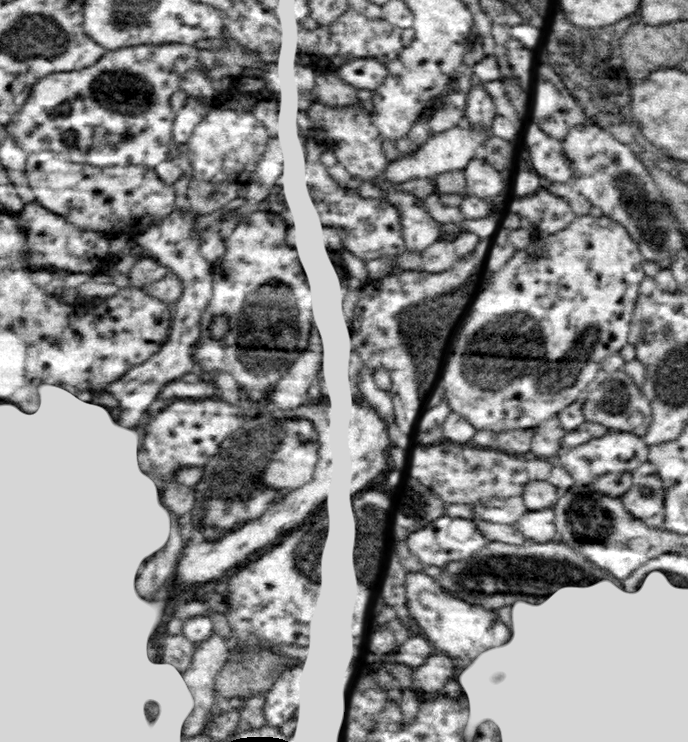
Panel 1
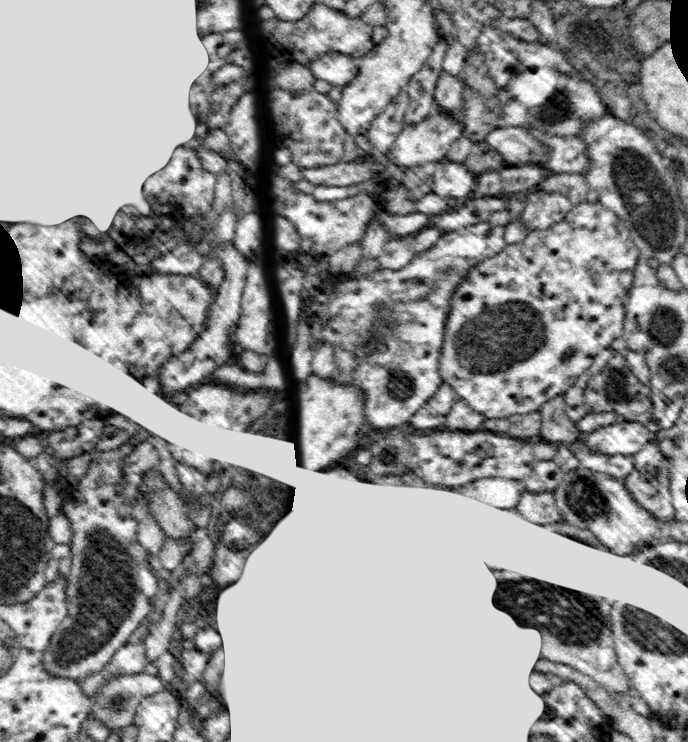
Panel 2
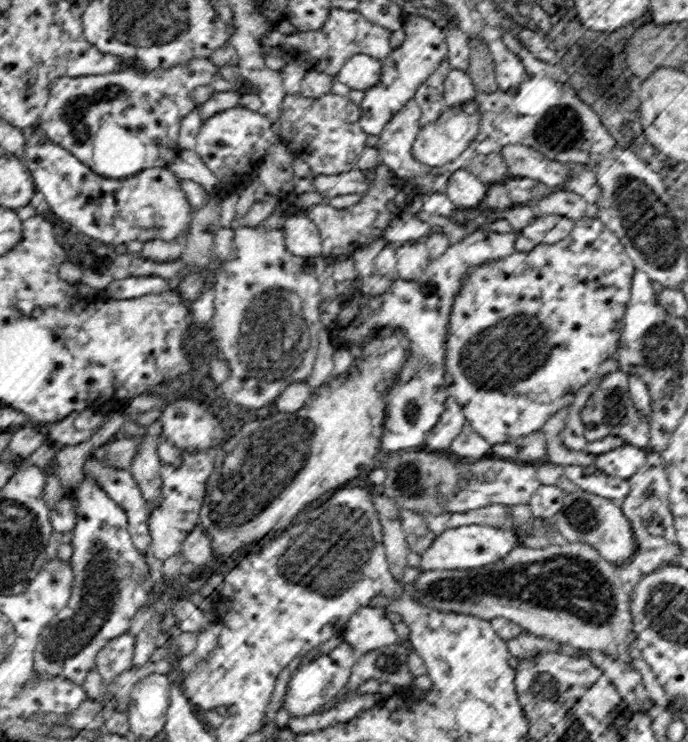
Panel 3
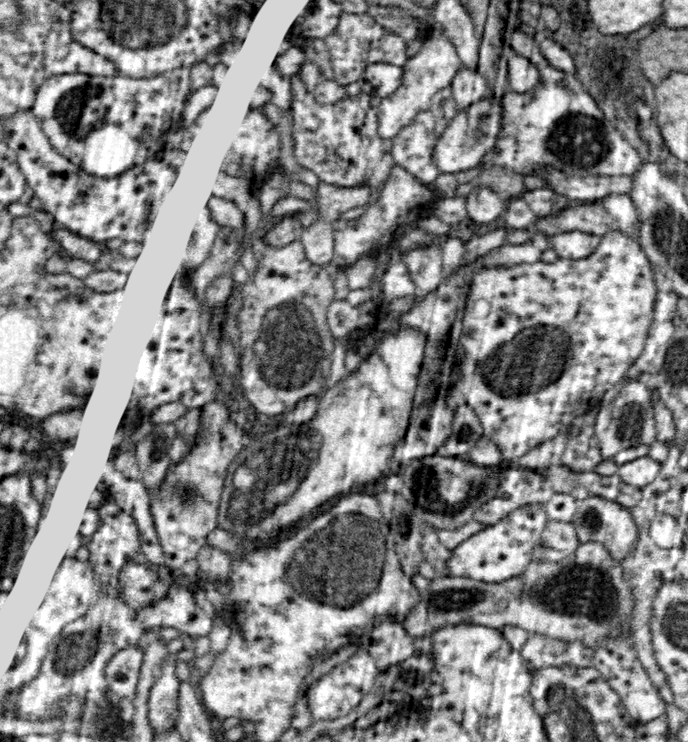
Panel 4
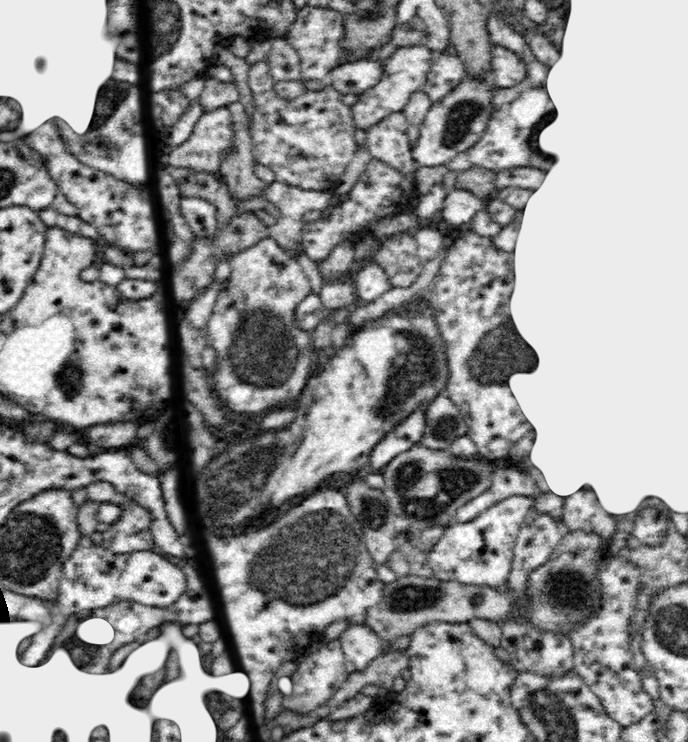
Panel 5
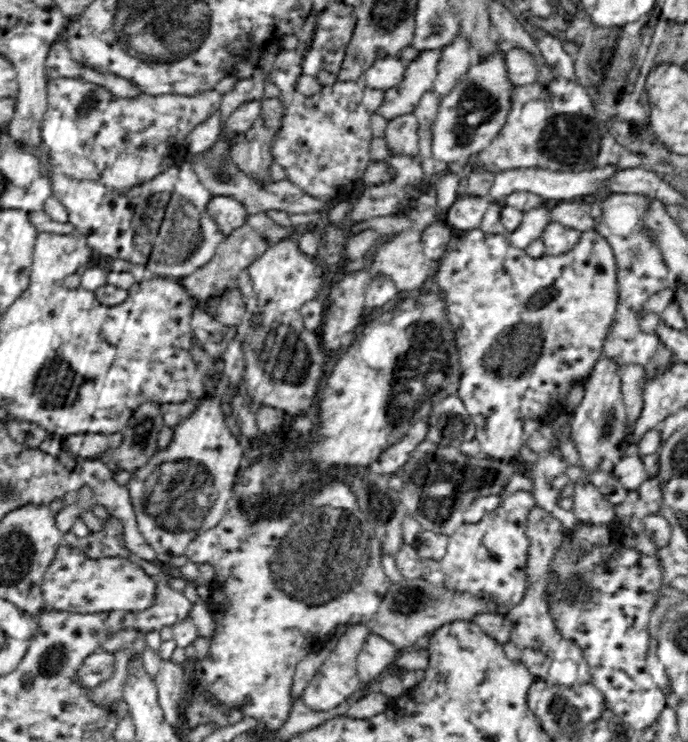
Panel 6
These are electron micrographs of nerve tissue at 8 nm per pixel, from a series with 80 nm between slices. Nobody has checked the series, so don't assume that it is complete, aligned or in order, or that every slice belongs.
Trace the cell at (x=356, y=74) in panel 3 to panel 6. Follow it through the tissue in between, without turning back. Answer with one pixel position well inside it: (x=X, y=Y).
(x=384, y=75)

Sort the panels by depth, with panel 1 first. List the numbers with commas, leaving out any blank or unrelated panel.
1, 2, 3, 4, 5, 6

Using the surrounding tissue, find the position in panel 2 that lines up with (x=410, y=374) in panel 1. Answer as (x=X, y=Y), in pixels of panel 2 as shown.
(x=373, y=359)

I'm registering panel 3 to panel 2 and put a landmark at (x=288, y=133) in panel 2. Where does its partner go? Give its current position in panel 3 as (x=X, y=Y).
(x=311, y=141)

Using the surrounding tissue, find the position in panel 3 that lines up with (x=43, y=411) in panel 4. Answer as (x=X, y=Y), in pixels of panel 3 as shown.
(x=59, y=419)

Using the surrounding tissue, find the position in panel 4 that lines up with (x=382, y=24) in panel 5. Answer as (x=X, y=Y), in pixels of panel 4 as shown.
(x=411, y=27)

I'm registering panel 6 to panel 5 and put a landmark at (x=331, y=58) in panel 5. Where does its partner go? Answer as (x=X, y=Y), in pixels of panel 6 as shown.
(x=351, y=55)

